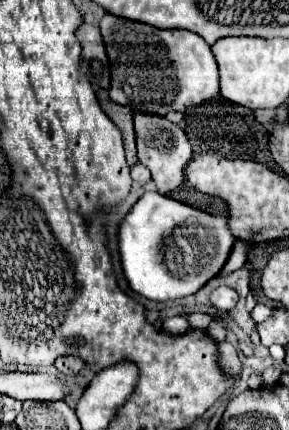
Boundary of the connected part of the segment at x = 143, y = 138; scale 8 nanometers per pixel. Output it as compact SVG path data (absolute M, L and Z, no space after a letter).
M134 110L134 132L136 132L138 160L152 172L152 180L156 182L158 192L168 194L176 190L182 184L184 168L192 158L192 146L186 138L186 132L178 124L166 120L164 116L142 114L138 110Z

